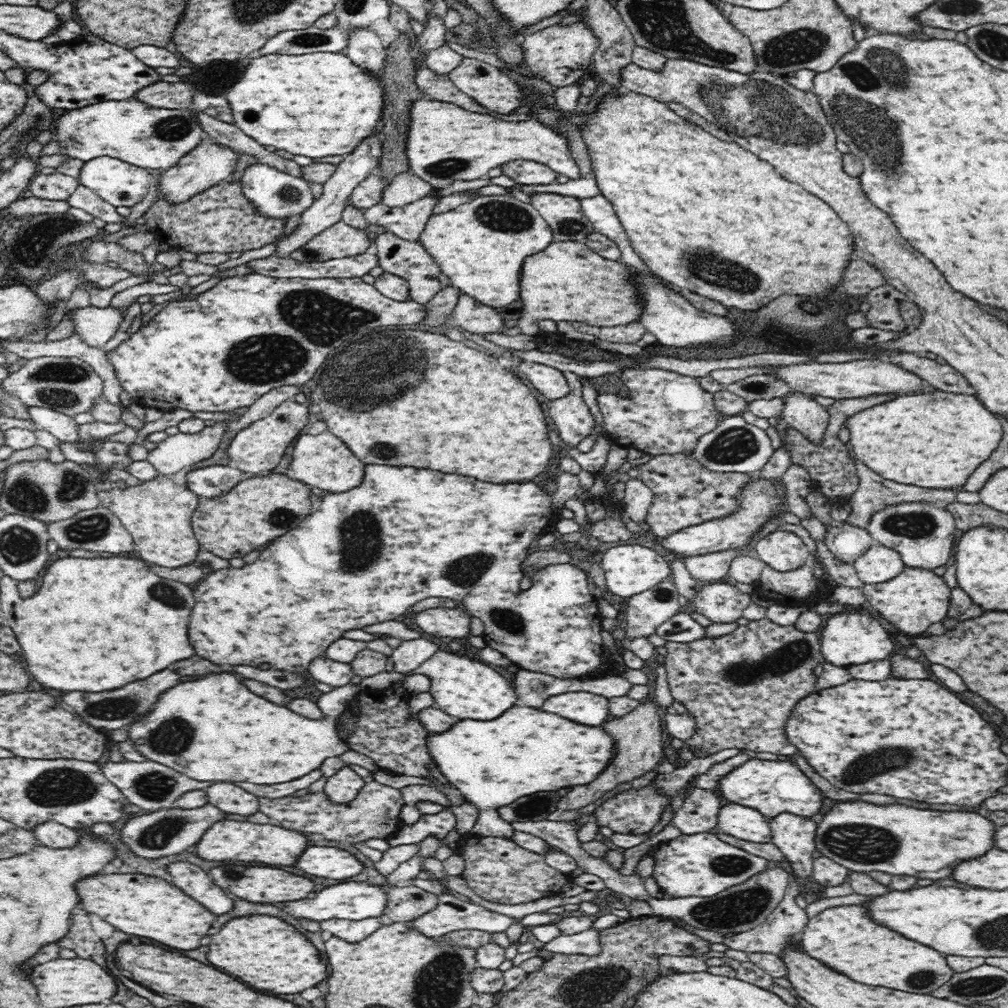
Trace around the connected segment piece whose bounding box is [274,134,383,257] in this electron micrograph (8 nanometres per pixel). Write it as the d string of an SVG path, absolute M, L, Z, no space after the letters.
M378 134L370 136L368 140L364 140L354 154L344 156L344 160L337 164L334 174L328 182L323 184L323 192L321 196L306 208L304 212L300 212L296 216L298 218L298 226L274 243L274 255L277 257L288 257L298 249L301 249L312 237L318 236L323 230L330 225L342 221L342 212L348 206L349 198L352 191L368 176L374 172L374 168L379 166L380 154L382 154L382 140L378 138Z

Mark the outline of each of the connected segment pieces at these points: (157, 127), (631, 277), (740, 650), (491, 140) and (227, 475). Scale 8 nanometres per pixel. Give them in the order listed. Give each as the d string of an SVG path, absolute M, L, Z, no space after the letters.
M134 97L126 100L107 100L82 108L69 109L59 118L55 128L60 146L59 152L84 162L99 156L110 156L140 168L158 169L163 173L171 166L178 164L183 156L196 148L206 137L200 125L200 119L192 114L193 110L190 112L188 110L190 109L152 108Z
M552 241L545 251L538 252L536 256L528 256L522 264L522 286L520 286L519 300L523 304L517 326L522 329L521 334L534 336L538 329L538 320L574 321L585 322L589 326L612 327L640 322L643 313L643 302L641 302L641 286L635 278L635 273L630 271L620 260L608 260L592 251L586 243L578 241Z
M766 617L738 625L732 633L718 638L707 636L687 643L666 641L665 647L667 655L663 664L672 699L674 703L684 705L694 721L694 732L684 741L694 758L704 758L729 748L782 756L797 752L796 747L786 739L784 724L798 700L817 690L815 684L818 676L814 675L814 668L824 663L818 634L802 632L796 628L796 624L780 626Z
M424 99L413 102L410 119L412 126L407 132L405 146L409 168L434 191L451 192L454 181L483 178L492 168L501 168L503 164L517 160L544 164L572 180L581 177L571 155L569 140L557 128L538 120L504 121L491 114L467 111L455 104Z
M208 466L187 472L186 486L200 498L216 498L230 492L239 482L242 482L245 473L227 466Z

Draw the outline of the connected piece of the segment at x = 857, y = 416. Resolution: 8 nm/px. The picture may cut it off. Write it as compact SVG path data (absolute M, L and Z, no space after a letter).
M942 390L928 394L904 396L886 404L874 404L854 413L845 424L850 428L850 444L854 458L860 460L876 474L920 488L962 491L967 478L998 450L1003 430L1001 419L992 415L974 395L963 396Z

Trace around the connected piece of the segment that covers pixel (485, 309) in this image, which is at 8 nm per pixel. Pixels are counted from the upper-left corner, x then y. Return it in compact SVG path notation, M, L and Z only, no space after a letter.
M462 293L454 307L452 318L458 329L474 335L506 335L508 328L501 311L478 302L474 297Z

